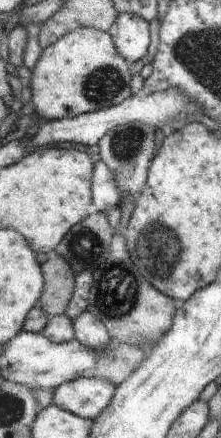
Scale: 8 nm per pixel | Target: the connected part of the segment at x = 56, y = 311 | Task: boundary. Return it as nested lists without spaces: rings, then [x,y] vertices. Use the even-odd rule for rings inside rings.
[[[58,254],[42,263],[42,268],[46,274],[46,289],[39,306],[49,317],[63,315],[74,291],[76,275]]]

